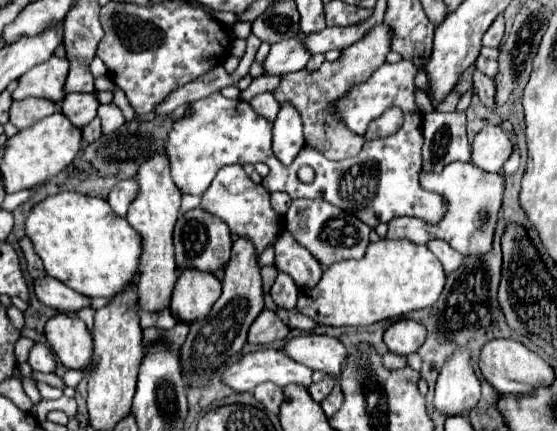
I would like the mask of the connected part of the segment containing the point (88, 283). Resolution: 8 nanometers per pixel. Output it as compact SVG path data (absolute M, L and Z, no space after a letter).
M59 192L55 196L47 196L29 212L25 220L25 234L29 236L35 252L41 256L47 274L83 296L111 298L115 292L121 292L129 282L135 280L135 268L139 264L139 234L127 224L125 218L115 216L107 200L77 192Z

